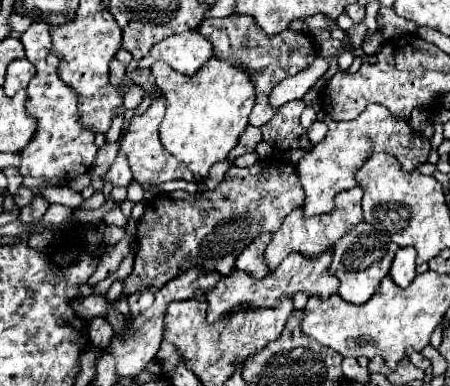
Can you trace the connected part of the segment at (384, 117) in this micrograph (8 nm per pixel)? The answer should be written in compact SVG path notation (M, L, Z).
M370 103L356 119L352 121L330 121L330 117L324 119L328 125L328 135L324 141L314 145L314 149L298 161L298 175L306 193L304 201L304 213L306 217L322 215L334 209L334 195L356 187L354 173L364 165L364 161L376 153L376 151L388 151L392 153L404 169L418 169L422 163L428 163L428 155L432 151L432 145L416 135L408 121L402 121L402 117L394 117L386 107L378 103Z

